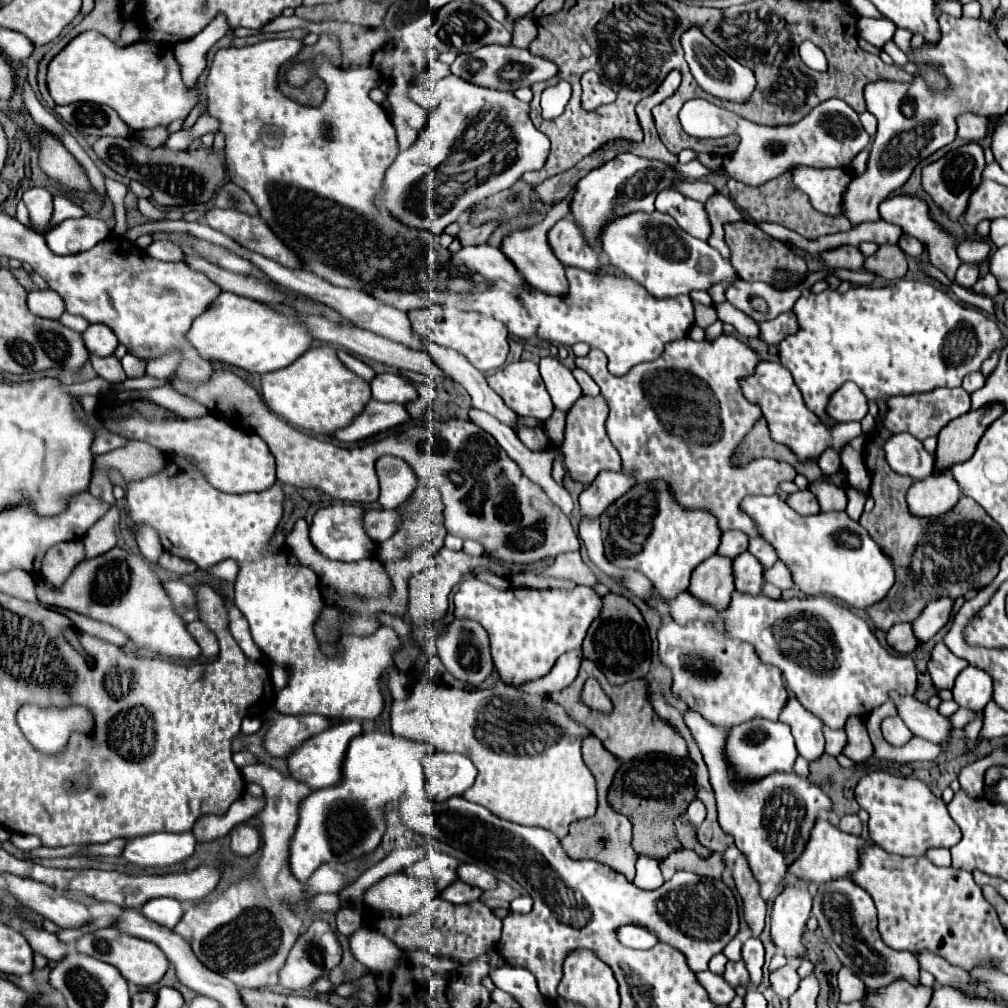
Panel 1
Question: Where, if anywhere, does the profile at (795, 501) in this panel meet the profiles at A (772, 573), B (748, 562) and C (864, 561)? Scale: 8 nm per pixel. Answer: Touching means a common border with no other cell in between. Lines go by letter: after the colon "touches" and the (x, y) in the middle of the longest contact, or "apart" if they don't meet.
A: apart
B: apart
C: touches (799, 513)

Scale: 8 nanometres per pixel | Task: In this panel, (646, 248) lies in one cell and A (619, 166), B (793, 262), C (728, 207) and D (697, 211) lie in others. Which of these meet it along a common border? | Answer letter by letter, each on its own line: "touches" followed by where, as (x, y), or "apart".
A: touches (615, 218)
B: touches (733, 268)
C: touches (717, 250)
D: touches (679, 225)

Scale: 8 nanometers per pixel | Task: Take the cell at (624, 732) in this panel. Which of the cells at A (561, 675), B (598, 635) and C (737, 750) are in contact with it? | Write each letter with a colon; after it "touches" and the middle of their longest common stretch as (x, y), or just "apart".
A: touches (572, 681)
B: touches (606, 677)
C: apart

